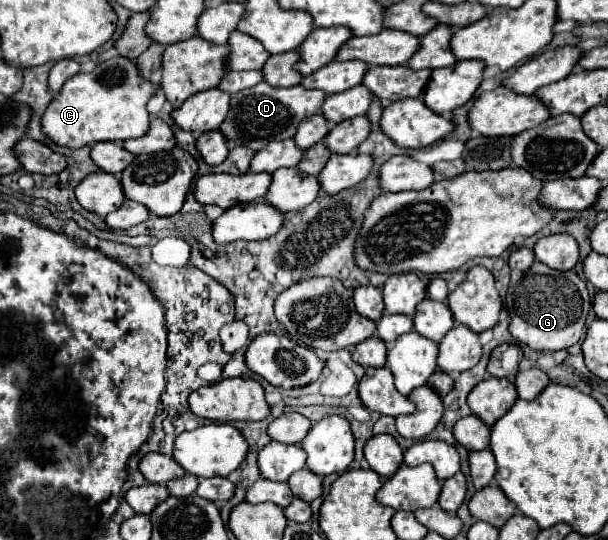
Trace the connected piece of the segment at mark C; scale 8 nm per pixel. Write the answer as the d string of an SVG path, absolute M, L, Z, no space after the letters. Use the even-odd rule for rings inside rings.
M116 57L98 63L92 73L78 73L64 83L60 95L48 105L42 117L42 129L54 143L70 149L90 147L100 141L122 143L126 139L136 139L150 129L146 105L156 89L160 89L156 83L142 79L132 59Z

